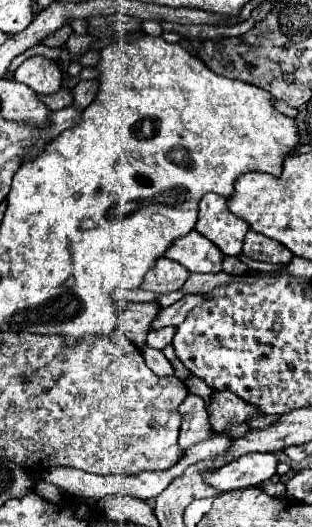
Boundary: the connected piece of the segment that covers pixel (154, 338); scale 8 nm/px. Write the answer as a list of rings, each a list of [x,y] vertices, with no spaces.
[[[162,327],[158,331],[150,331],[146,337],[146,345],[154,347],[154,349],[164,349],[174,337],[174,327]]]

